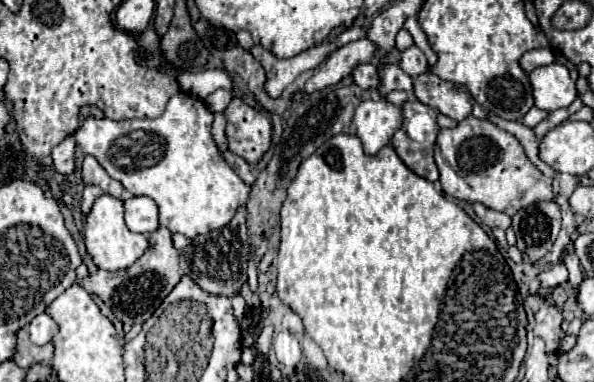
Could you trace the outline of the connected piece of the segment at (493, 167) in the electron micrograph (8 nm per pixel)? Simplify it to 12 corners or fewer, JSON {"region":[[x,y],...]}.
{"region":[[468,115],[440,129],[444,193],[510,217],[554,201],[520,141]]}

